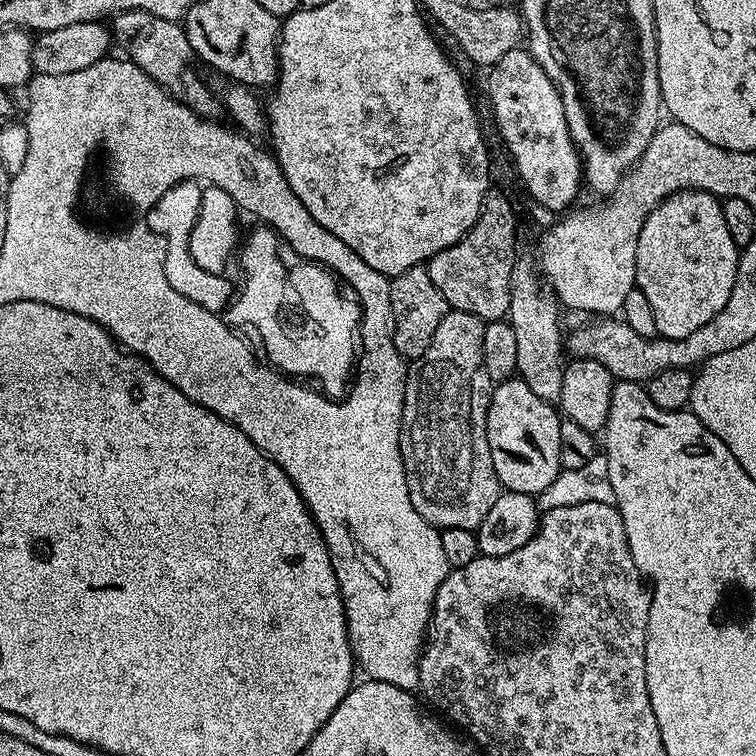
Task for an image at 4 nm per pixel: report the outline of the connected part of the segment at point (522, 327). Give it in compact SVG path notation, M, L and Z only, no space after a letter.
M524 262L517 263L516 265L516 270L512 278L512 297L510 298L507 319L510 321L512 329L514 330L514 335L518 341L518 366L516 367L516 370L519 379L524 380L526 386L530 386L530 390L534 390L534 394L538 394L538 398L542 398L550 405L555 405L562 394L562 378L564 377L564 369L566 367L566 344L562 339L562 332L560 336L560 312L562 313L562 308L556 299L555 292L546 286L545 281L538 275L537 269L535 267L532 268L527 268L527 266L524 265Z

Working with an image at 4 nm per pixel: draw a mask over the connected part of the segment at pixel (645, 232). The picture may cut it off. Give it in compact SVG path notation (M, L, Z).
M688 188L685 192L673 192L671 196L665 196L664 201L657 204L653 212L646 218L646 222L642 226L642 234L638 234L636 287L642 290L642 294L646 294L650 306L654 306L654 326L663 339L681 340L690 334L694 334L694 330L698 330L698 326L706 326L706 322L710 322L710 318L714 318L714 314L718 314L718 310L722 310L722 306L726 306L726 298L730 298L730 290L734 290L734 278L738 270L740 253L741 249L737 248L734 238L730 238L726 218L722 218L722 203L717 197L710 195L708 192L699 192L693 188Z

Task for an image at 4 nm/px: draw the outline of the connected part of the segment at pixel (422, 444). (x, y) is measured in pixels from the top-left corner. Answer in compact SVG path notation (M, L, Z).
M449 310L438 322L434 338L419 360L411 361L404 383L404 405L400 419L400 453L404 459L406 482L414 510L437 528L480 527L482 518L490 514L490 506L498 502L502 485L494 470L494 458L486 438L486 414L492 401L494 382L486 374L482 354L485 321L474 314Z

